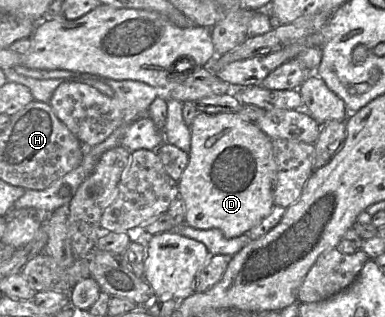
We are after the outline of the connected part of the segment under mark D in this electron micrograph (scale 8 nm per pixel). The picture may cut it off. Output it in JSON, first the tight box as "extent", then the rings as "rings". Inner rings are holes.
{"extent":[178,112,277,239],"rings":[[[198,112],[189,129],[189,161],[178,181],[179,197],[185,204],[185,223],[196,229],[219,229],[229,239],[247,234],[275,206],[273,191],[277,165],[272,139],[255,122],[242,118],[238,113]]]}

